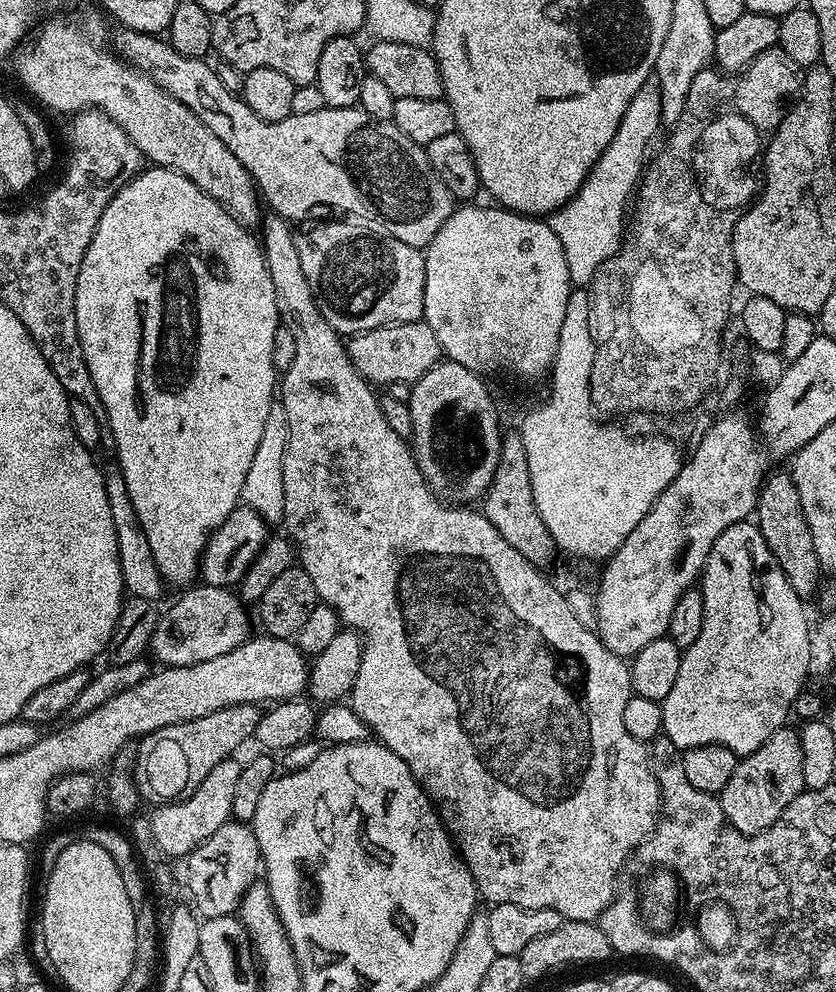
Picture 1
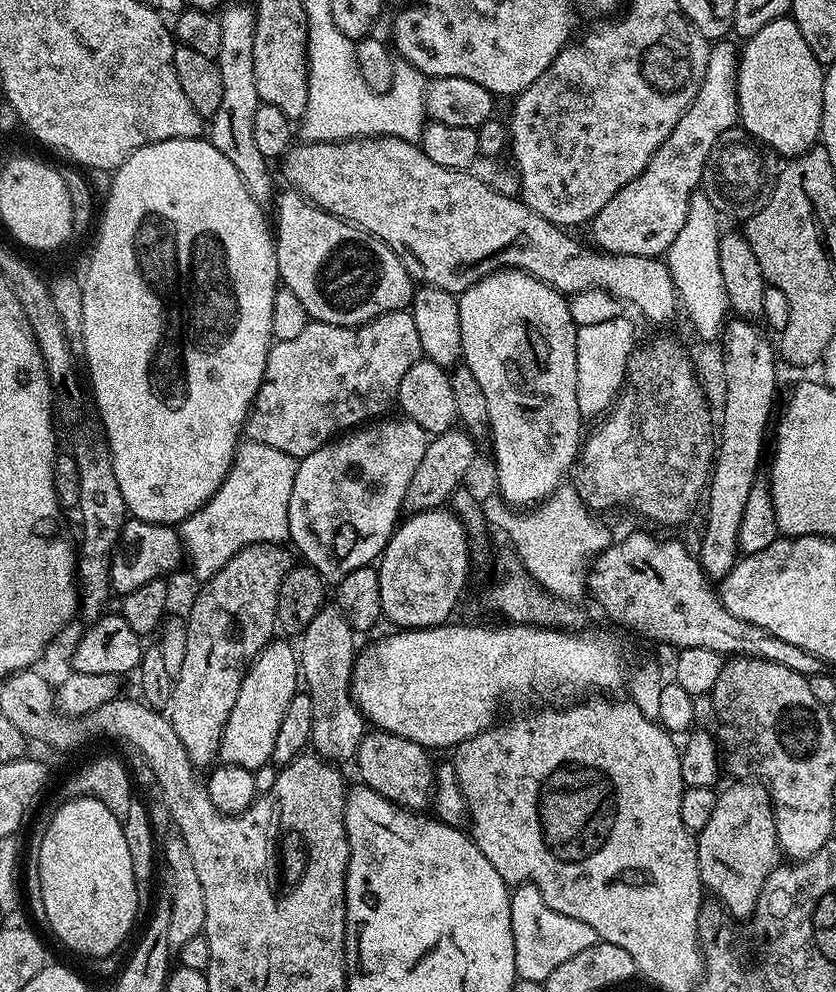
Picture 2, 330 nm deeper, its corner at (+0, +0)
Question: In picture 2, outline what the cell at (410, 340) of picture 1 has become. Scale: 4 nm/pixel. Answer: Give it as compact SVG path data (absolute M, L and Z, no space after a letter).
M401 310L398 312L387 312L378 318L374 318L365 324L357 324L355 328L346 326L334 326L333 324L322 324L310 322L302 334L297 334L289 340L278 340L272 345L266 358L266 370L264 371L264 381L256 395L256 401L252 403L252 410L248 413L248 419L244 422L243 435L249 441L266 446L274 446L274 450L282 450L286 454L297 458L303 458L318 450L325 443L333 438L339 437L345 430L353 426L363 425L365 422L375 421L383 417L388 411L387 408L397 403L396 395L402 386L402 378L406 378L406 370L414 366L422 356L422 342L418 342L418 326L414 326L414 318L411 311Z

